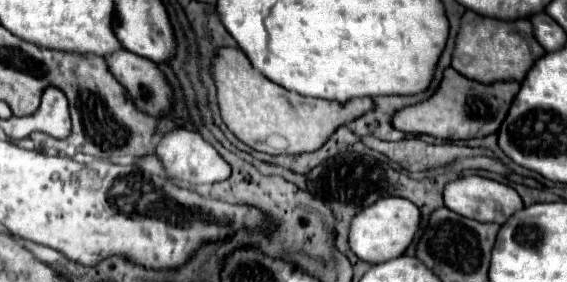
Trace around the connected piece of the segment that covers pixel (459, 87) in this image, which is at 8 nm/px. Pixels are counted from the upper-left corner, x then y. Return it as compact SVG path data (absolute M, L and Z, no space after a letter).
M452 68L444 70L442 82L436 88L436 92L426 98L424 102L418 102L416 106L406 106L398 110L392 118L392 126L402 132L412 134L430 134L434 138L442 140L468 140L468 138L482 138L488 134L494 134L498 126L502 124L502 118L506 116L506 108L510 108L510 102L514 98L514 92L520 90L518 82L494 82L494 84L482 84L474 82L462 74L458 74Z

